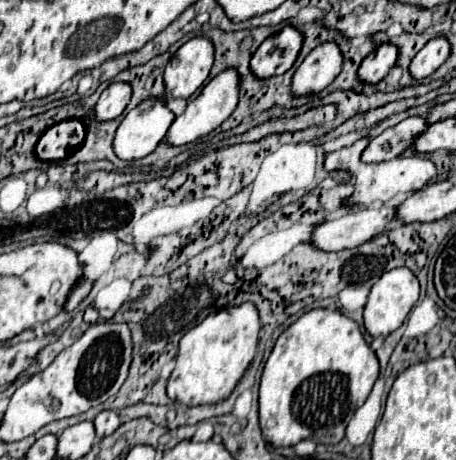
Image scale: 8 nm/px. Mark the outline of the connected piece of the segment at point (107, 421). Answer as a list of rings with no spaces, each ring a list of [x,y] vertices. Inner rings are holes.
[[[102,410],[96,420],[94,420],[94,426],[96,426],[96,434],[98,438],[104,438],[104,436],[110,436],[112,432],[116,432],[116,428],[122,424],[118,412],[112,412],[112,410]]]

